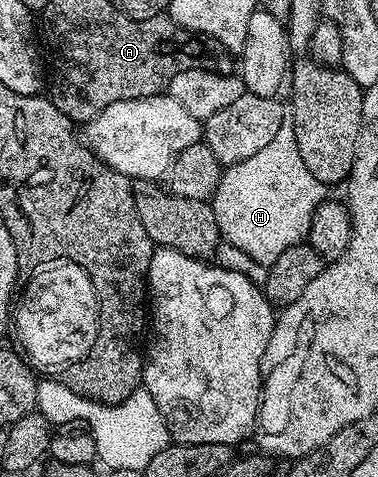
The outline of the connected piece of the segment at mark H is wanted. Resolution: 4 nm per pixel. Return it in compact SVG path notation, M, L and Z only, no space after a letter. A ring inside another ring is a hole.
M284 119L273 140L261 147L257 155L249 155L236 165L228 165L220 172L215 193L209 199L213 215L217 219L220 238L232 245L232 250L243 253L256 266L272 265L277 255L282 255L288 247L302 245L307 240L307 232L313 219L313 211L328 196L328 186L323 185L305 167L301 160L301 151L297 151L295 125Z

